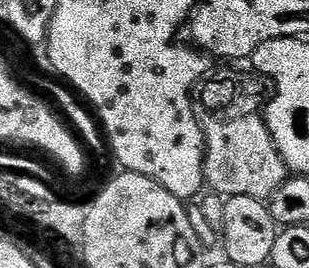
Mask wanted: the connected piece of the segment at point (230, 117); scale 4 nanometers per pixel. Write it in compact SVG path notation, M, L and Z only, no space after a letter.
M229 69L219 73L214 72L201 86L197 93L197 120L201 123L206 142L205 179L208 188L221 197L238 197L247 195L249 198L259 198L267 201L288 180L289 172L285 161L271 139L262 114L251 115L260 110L265 99L263 95L264 82L256 76L247 77Z

